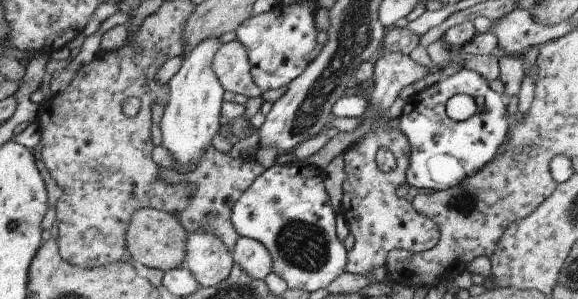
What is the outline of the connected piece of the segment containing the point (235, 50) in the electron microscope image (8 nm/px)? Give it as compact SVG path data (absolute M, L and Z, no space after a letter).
M241 40L223 44L214 59L215 73L227 91L261 96L263 89L255 83L251 69L249 48Z

